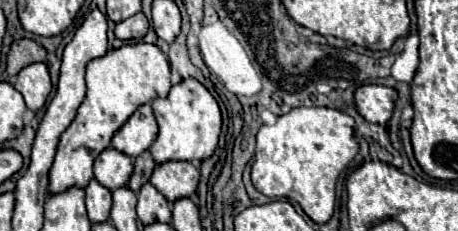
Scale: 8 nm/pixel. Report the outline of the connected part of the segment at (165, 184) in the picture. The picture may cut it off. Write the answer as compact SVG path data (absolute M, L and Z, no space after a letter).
M171 160L167 164L155 166L149 180L167 200L177 200L183 196L191 196L199 184L199 170L193 164Z

